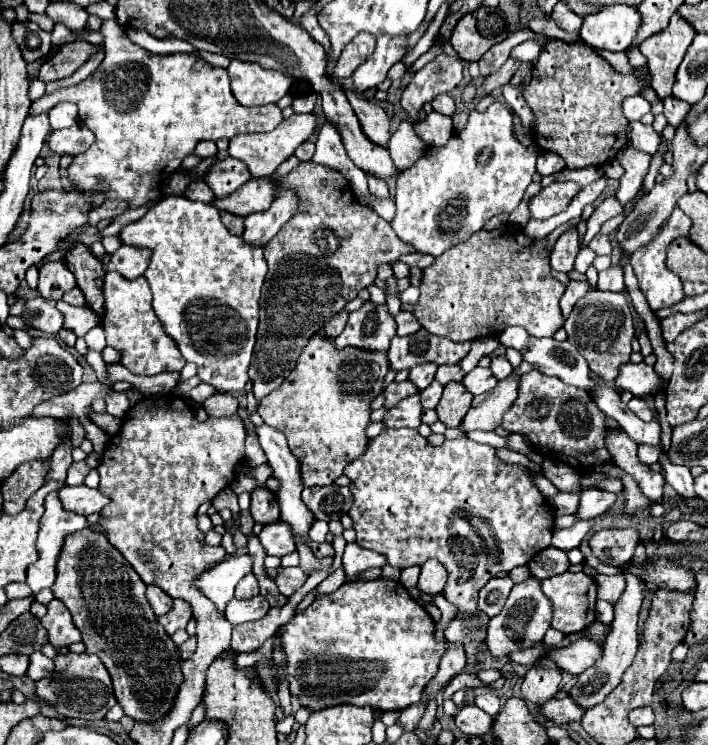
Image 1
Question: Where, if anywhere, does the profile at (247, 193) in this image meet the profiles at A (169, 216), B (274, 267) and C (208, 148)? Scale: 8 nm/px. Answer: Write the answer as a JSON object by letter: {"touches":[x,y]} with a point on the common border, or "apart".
{"A":{"touches":[216,207]},"B":{"touches":[274,187]},"C":"apart"}

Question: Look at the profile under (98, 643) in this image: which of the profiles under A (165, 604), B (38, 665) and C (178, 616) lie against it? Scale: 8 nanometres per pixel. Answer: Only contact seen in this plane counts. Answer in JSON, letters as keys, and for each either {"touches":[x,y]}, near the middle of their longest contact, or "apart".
{"A":{"touches":[150,603]},"B":"apart","C":{"touches":[163,627]}}

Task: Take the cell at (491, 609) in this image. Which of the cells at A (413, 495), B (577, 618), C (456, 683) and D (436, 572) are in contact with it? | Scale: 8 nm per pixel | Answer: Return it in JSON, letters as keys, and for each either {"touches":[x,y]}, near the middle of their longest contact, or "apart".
{"A":{"touches":[477,599]},"B":"apart","C":"apart","D":"apart"}

